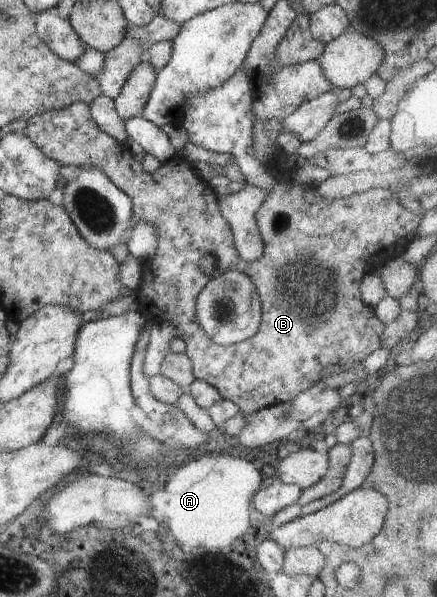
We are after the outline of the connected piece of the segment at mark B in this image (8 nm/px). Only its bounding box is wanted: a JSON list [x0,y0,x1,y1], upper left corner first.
[18,102,419,417]

